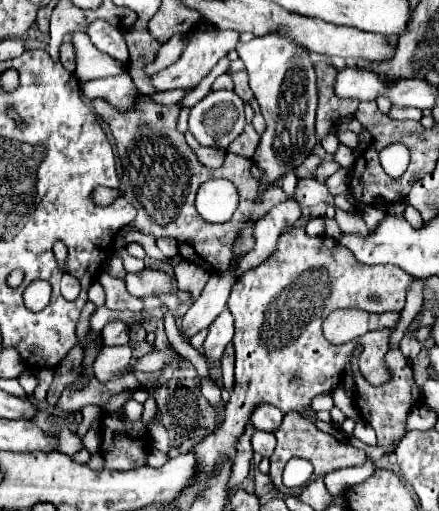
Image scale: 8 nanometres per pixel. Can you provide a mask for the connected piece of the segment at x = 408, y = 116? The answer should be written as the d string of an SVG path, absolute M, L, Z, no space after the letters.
M392 106L388 116L392 120L420 120L422 118L422 110L418 108L398 108L398 106Z

